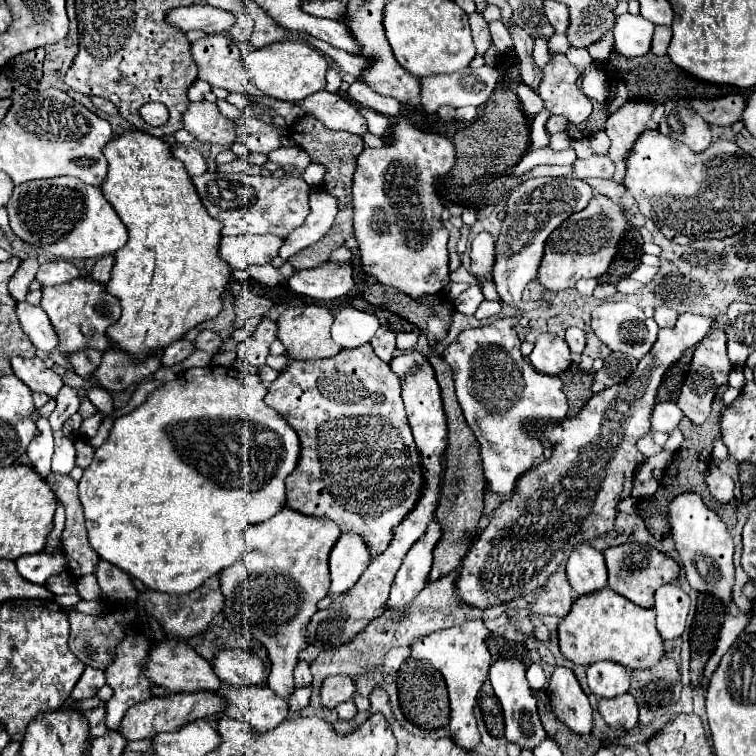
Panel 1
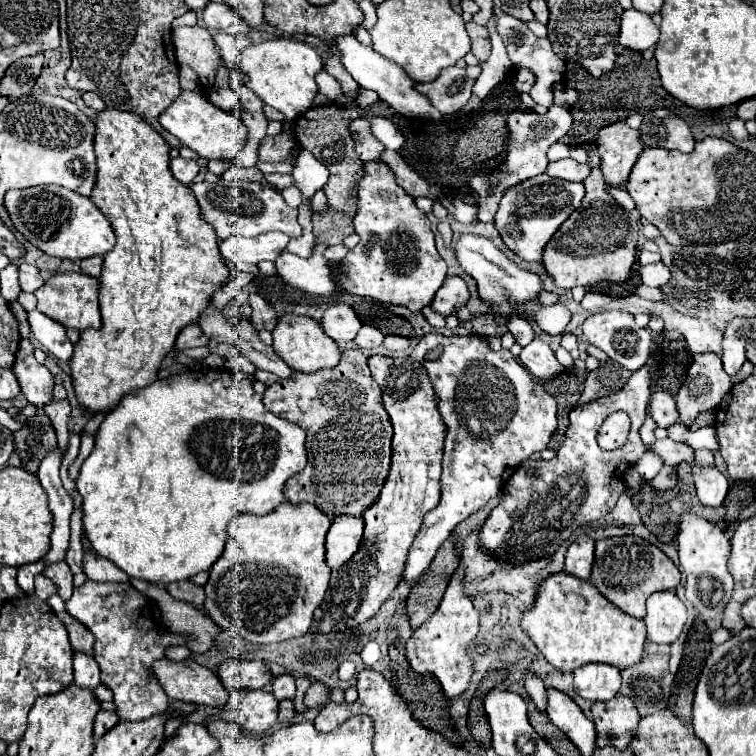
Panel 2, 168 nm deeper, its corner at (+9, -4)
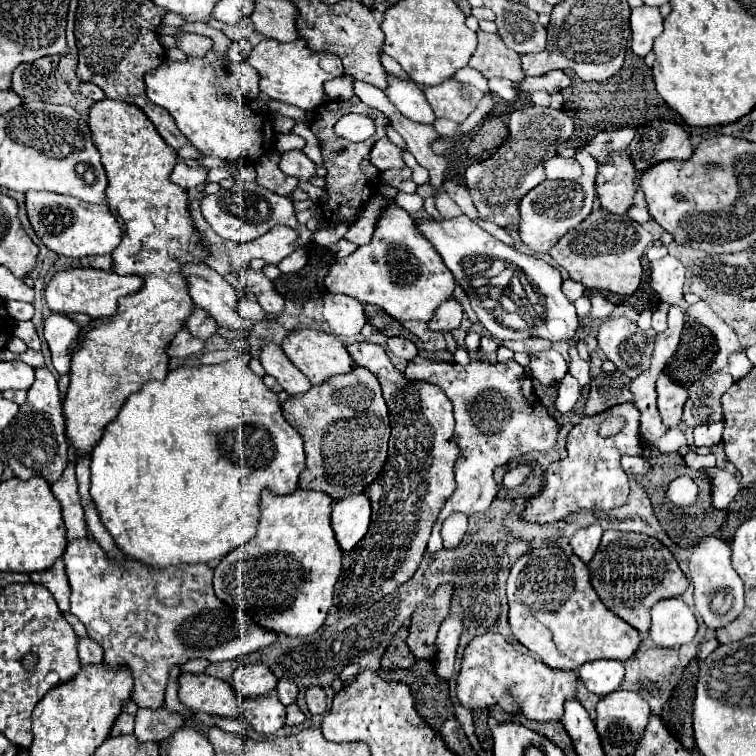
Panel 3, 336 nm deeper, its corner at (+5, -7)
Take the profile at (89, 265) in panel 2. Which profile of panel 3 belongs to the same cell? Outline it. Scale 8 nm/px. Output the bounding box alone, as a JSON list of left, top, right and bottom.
[80,256,112,270]

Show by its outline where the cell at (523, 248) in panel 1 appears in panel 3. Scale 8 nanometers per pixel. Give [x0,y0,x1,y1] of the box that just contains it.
[518,152,598,254]

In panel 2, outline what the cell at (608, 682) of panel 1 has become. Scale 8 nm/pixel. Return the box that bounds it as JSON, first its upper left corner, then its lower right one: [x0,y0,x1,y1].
[574,663,620,701]

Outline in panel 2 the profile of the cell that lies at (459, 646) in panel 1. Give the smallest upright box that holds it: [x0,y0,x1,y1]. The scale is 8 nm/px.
[406,563,480,697]

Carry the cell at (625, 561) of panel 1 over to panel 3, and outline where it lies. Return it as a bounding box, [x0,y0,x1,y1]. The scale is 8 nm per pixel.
[588,530,688,634]

